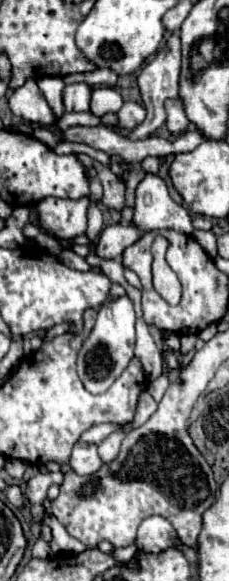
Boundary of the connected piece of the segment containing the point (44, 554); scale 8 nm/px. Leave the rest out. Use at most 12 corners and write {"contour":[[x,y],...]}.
{"contour":[[38,539],[32,547],[32,557],[48,559],[50,545]]}

